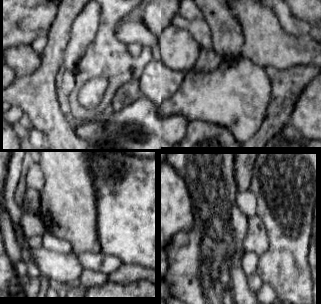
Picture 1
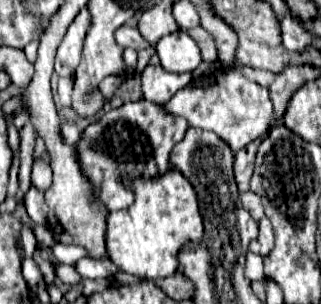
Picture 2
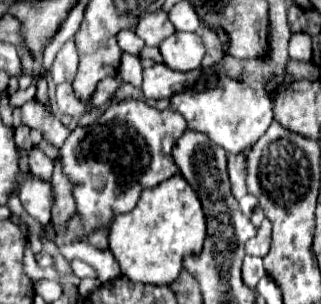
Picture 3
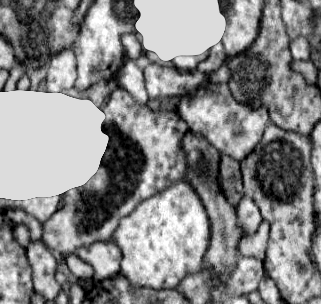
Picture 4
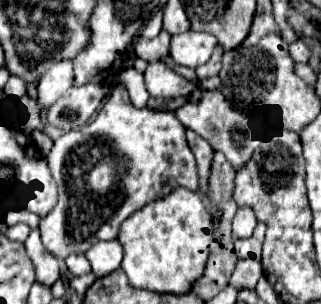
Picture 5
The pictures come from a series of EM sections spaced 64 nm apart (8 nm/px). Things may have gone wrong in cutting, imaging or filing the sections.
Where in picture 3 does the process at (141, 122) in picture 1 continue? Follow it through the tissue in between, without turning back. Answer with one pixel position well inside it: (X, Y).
(129, 149)

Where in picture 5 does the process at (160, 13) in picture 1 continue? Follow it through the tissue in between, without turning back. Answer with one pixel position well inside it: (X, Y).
(154, 50)

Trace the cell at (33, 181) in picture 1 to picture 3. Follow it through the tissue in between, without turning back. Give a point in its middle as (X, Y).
(42, 167)

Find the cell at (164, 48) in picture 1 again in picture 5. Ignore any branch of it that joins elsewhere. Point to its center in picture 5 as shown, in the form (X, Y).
(190, 49)

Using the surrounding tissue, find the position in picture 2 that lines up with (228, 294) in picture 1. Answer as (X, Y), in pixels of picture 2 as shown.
(234, 292)

